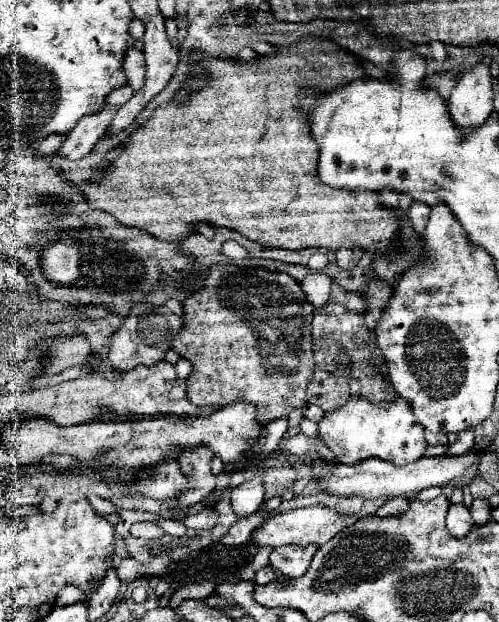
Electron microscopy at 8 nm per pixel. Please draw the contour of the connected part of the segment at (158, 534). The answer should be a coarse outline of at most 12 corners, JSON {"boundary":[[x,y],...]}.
{"boundary":[[135,523],[130,533],[145,539],[161,539],[163,529],[155,523]]}

